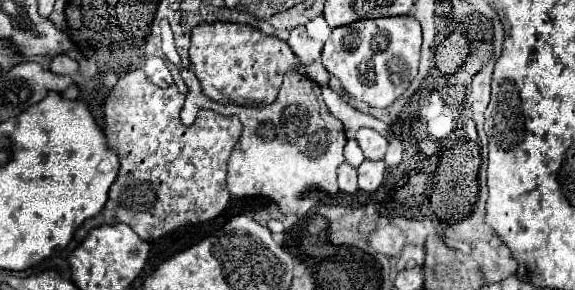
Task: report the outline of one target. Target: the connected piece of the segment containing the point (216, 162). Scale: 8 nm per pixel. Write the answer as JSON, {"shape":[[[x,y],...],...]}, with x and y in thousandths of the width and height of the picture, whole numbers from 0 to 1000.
{"shape":[[[250,238],[226,245],[223,259],[205,272],[184,341],[181,466],[188,479],[188,500],[209,541],[209,590],[191,645],[191,679],[181,721],[132,797],[132,831],[143,831],[157,790],[195,769],[219,769],[250,831],[271,831],[317,776],[365,762],[393,721],[400,693],[400,666],[393,652],[393,576],[400,528],[421,466],[421,424],[410,410],[410,397],[393,403],[376,383],[344,383],[341,417],[330,438],[320,438],[313,424],[317,362],[320,328],[310,314],[306,293],[282,307],[254,266]]]}

